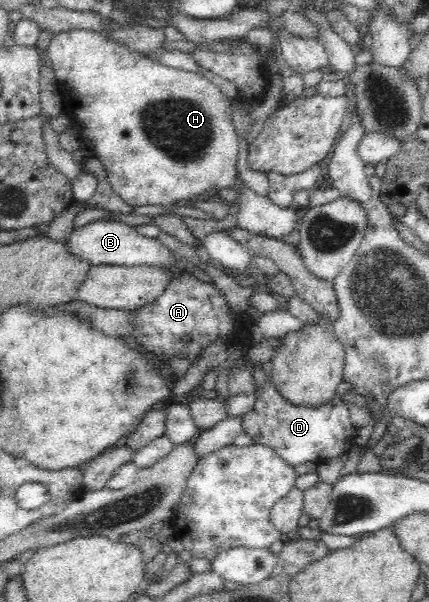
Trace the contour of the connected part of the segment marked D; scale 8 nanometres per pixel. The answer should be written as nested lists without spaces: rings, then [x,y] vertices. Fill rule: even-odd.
[[[262,364],[253,366],[256,402],[253,410],[242,414],[243,432],[249,434],[253,443],[265,445],[279,455],[289,467],[296,467],[305,462],[324,461],[328,458],[347,454],[354,445],[353,438],[358,428],[351,422],[349,409],[341,397],[321,406],[293,405],[283,398],[274,382],[266,381]]]

